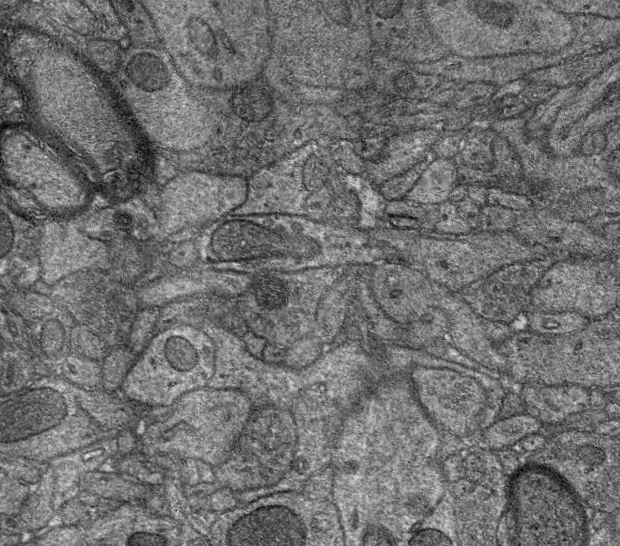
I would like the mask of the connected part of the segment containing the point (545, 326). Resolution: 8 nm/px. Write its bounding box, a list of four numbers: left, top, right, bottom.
[526,309,590,335]

